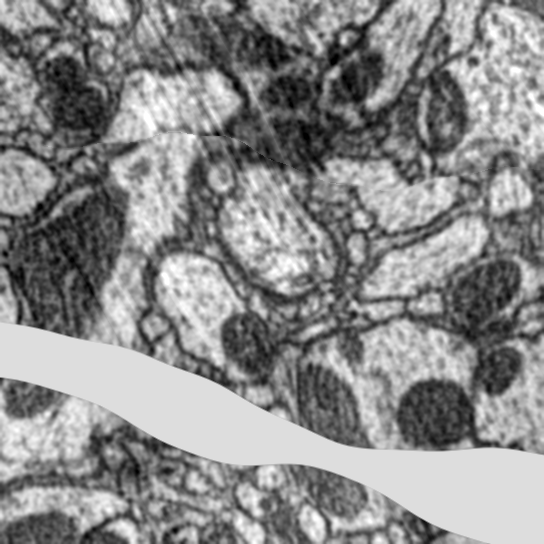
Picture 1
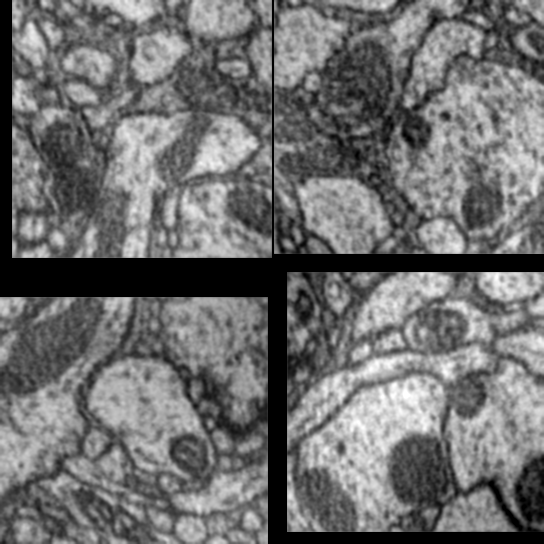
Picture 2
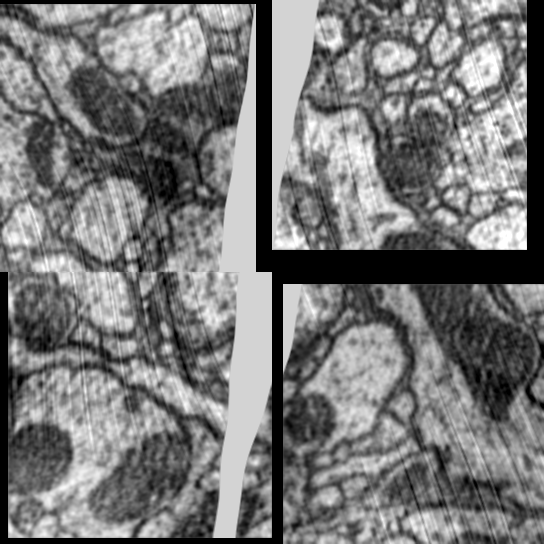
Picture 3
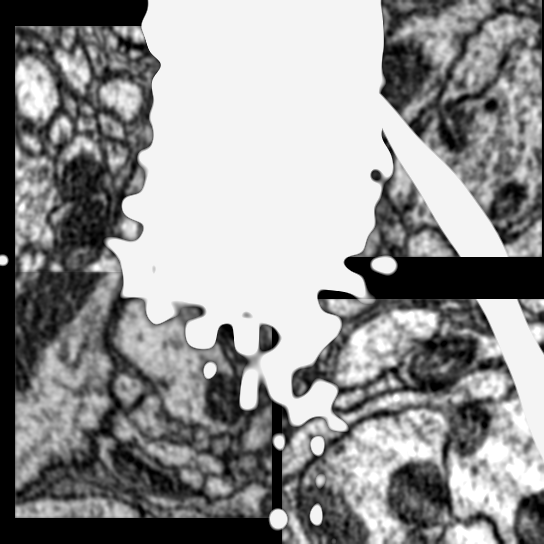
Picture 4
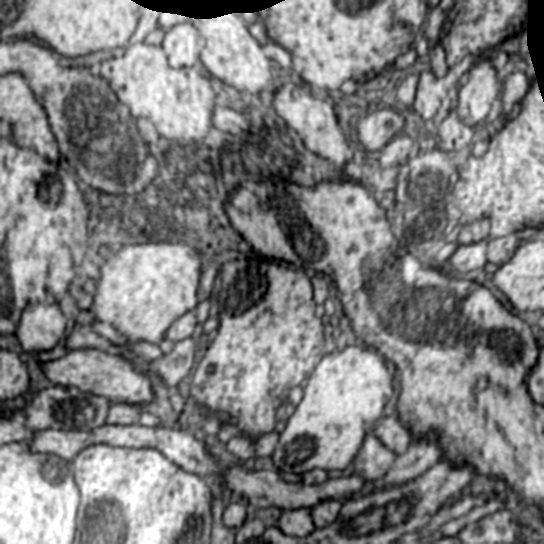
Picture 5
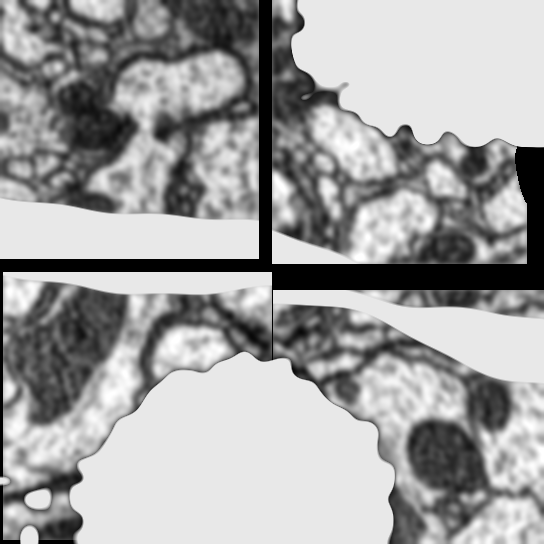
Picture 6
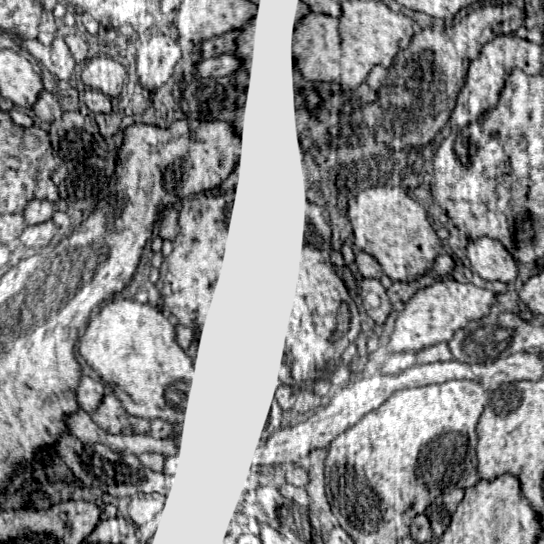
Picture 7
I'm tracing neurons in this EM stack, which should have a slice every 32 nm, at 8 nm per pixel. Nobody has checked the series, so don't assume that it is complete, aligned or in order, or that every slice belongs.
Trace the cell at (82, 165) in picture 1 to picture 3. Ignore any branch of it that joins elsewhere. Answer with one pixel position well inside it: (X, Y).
(447, 218)

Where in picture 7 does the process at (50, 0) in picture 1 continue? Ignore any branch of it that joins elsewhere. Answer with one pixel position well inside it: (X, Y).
(58, 60)

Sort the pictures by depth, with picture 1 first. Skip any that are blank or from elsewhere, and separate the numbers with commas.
1, 6, 3, 4, 7, 2, 5

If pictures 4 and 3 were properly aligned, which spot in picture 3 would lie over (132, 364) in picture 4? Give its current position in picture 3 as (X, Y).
(396, 383)

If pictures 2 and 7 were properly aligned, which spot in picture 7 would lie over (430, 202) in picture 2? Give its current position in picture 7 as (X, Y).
(474, 221)

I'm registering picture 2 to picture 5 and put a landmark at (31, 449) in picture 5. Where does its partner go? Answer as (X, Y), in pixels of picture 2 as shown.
(487, 366)

